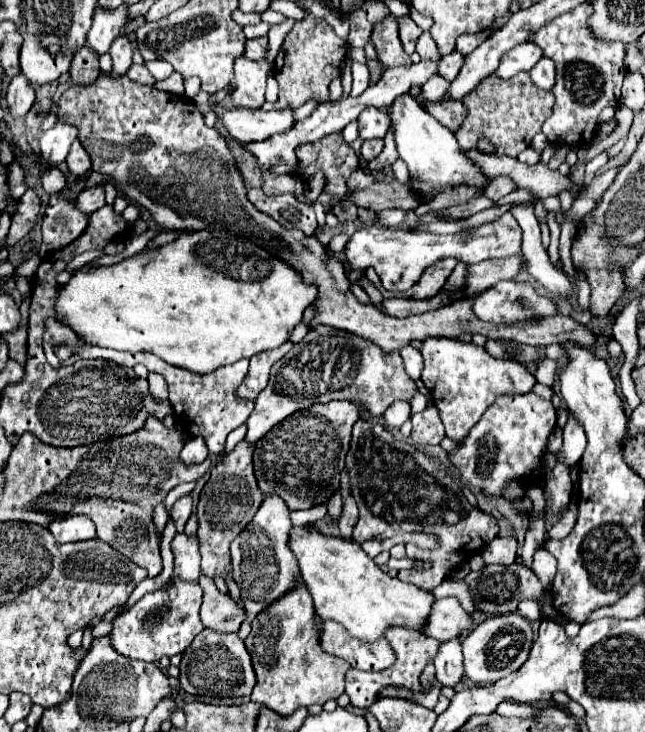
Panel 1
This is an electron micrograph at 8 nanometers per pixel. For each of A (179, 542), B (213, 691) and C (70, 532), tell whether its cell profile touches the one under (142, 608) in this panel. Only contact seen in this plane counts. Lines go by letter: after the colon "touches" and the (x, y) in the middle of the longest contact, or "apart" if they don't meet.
A: touches (186, 580)
B: touches (193, 640)
C: apart

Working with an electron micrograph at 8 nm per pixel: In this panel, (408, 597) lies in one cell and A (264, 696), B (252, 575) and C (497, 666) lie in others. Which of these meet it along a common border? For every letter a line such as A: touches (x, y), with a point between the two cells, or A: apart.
A: touches (310, 596)
B: touches (293, 551)
C: apart

